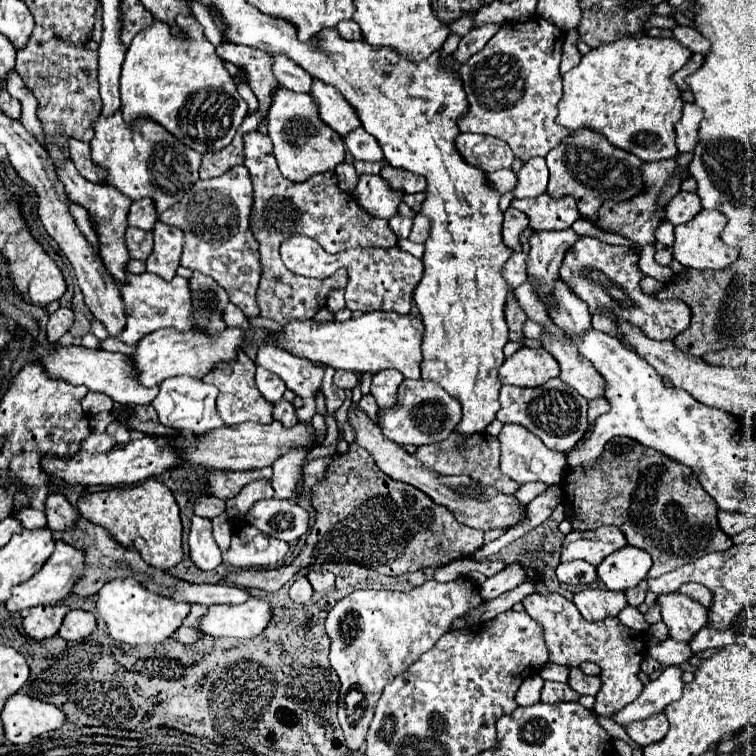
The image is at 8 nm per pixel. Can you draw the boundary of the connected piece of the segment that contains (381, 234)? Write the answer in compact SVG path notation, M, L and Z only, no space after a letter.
M250 131L248 135L244 135L244 165L248 167L254 185L250 227L258 241L262 265L262 279L256 297L260 317L272 319L280 325L290 323L292 319L312 319L326 305L328 293L344 289L348 283L346 267L342 267L328 279L310 279L288 271L280 257L280 245L286 239L294 235L306 235L318 241L328 253L342 253L354 247L396 247L398 237L392 233L388 221L376 219L362 211L356 199L352 199L352 193L338 187L334 171L312 175L304 183L292 183L284 179L276 165L272 141L262 131Z

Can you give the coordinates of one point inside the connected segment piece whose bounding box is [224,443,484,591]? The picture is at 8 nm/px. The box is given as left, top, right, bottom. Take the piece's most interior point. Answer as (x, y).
(362, 517)

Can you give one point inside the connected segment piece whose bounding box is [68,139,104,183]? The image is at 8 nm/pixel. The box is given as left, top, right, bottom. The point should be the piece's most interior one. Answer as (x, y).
(79, 152)

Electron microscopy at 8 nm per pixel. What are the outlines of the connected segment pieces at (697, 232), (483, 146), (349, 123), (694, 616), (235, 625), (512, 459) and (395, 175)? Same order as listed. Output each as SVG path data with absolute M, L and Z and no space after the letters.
M702 209L688 225L678 225L674 231L676 243L672 245L674 259L680 261L684 267L692 267L692 269L724 269L732 265L738 259L740 251L736 251L736 247L728 247L720 239L720 231L724 229L724 223L728 223L728 219L724 219L724 213Z
M460 133L456 139L456 149L460 155L480 169L498 171L510 169L514 163L514 153L502 139L480 133Z
M314 79L310 95L318 107L320 119L328 127L338 131L338 135L344 137L362 125L356 111L352 109L352 105L336 91L336 87L332 87L320 79Z
M668 593L658 595L662 621L670 629L670 637L682 643L690 643L692 637L706 625L708 609L686 595Z
M254 597L242 605L212 605L200 621L200 633L212 637L252 639L264 631L270 617L270 605Z
M504 425L498 439L500 439L500 449L502 449L500 471L502 471L502 475L508 475L516 483L524 485L524 483L540 481L546 485L556 485L566 477L566 455L548 449L536 435L532 435L524 427Z
M384 165L380 171L380 177L384 181L388 181L390 189L394 191L402 191L402 193L418 193L426 189L426 179L420 175L414 175L410 171L404 169L396 169L390 165Z

